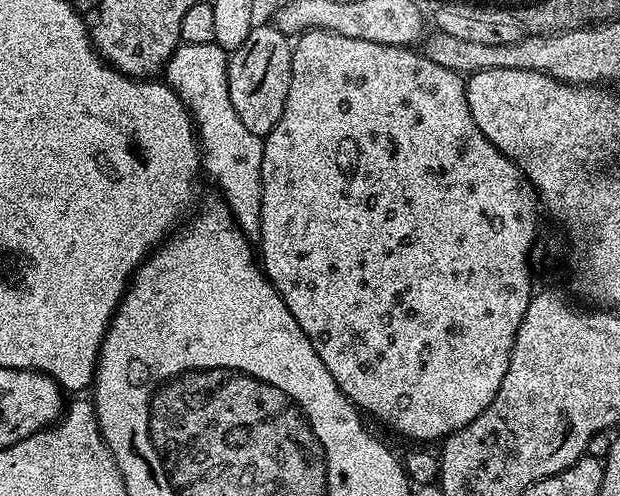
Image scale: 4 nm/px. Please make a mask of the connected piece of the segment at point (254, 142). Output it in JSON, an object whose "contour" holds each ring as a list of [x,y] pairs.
{"contour":[[[183,44],[168,58],[164,69],[165,83],[190,111],[200,145],[200,160],[204,172],[218,183],[224,203],[234,215],[234,221],[247,238],[262,235],[262,163],[263,137],[252,134],[232,110],[228,94],[228,54],[218,44]]]}

